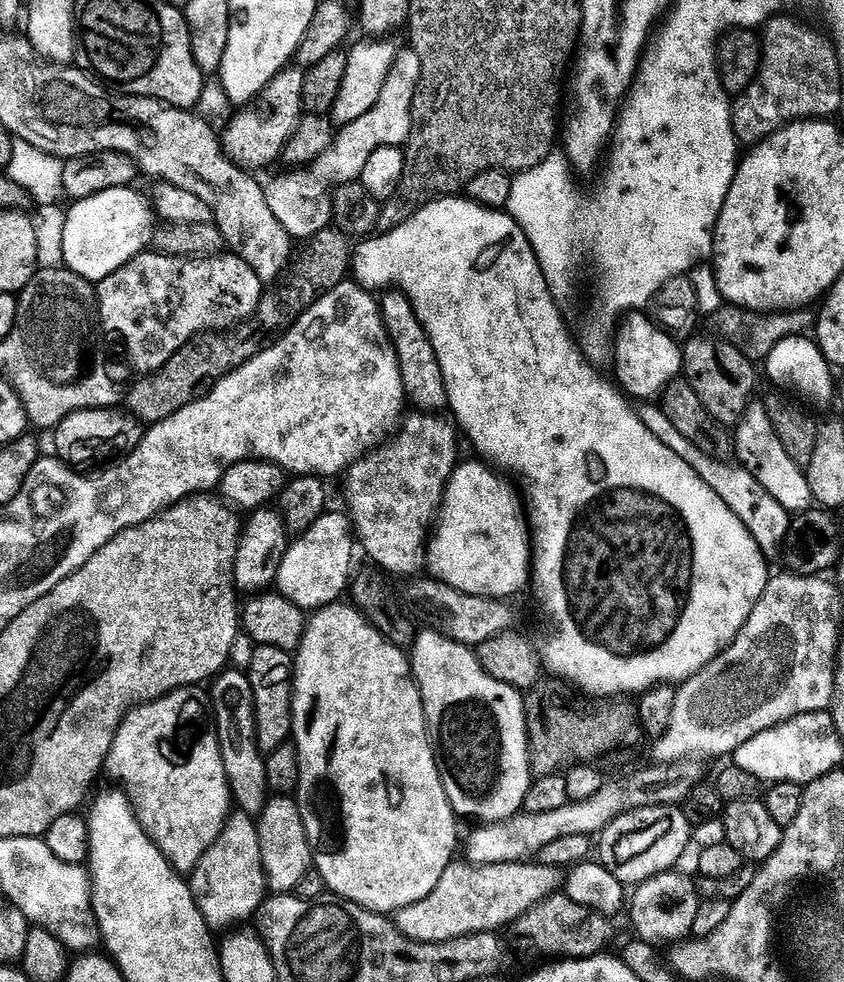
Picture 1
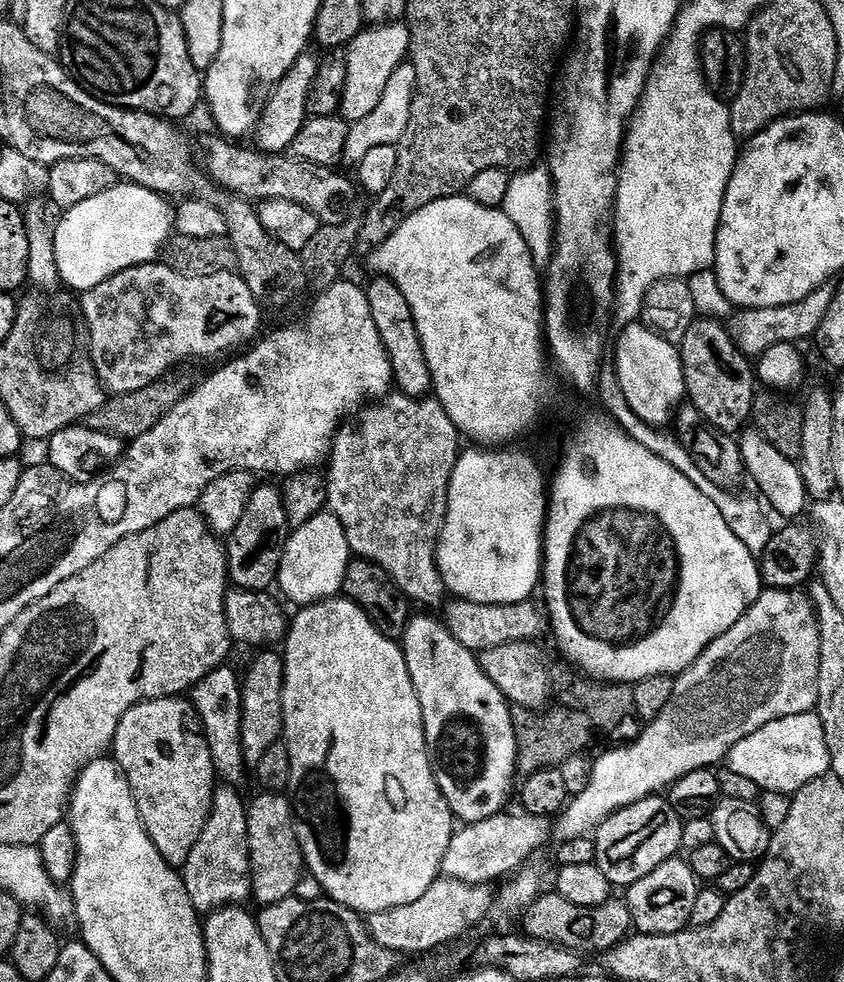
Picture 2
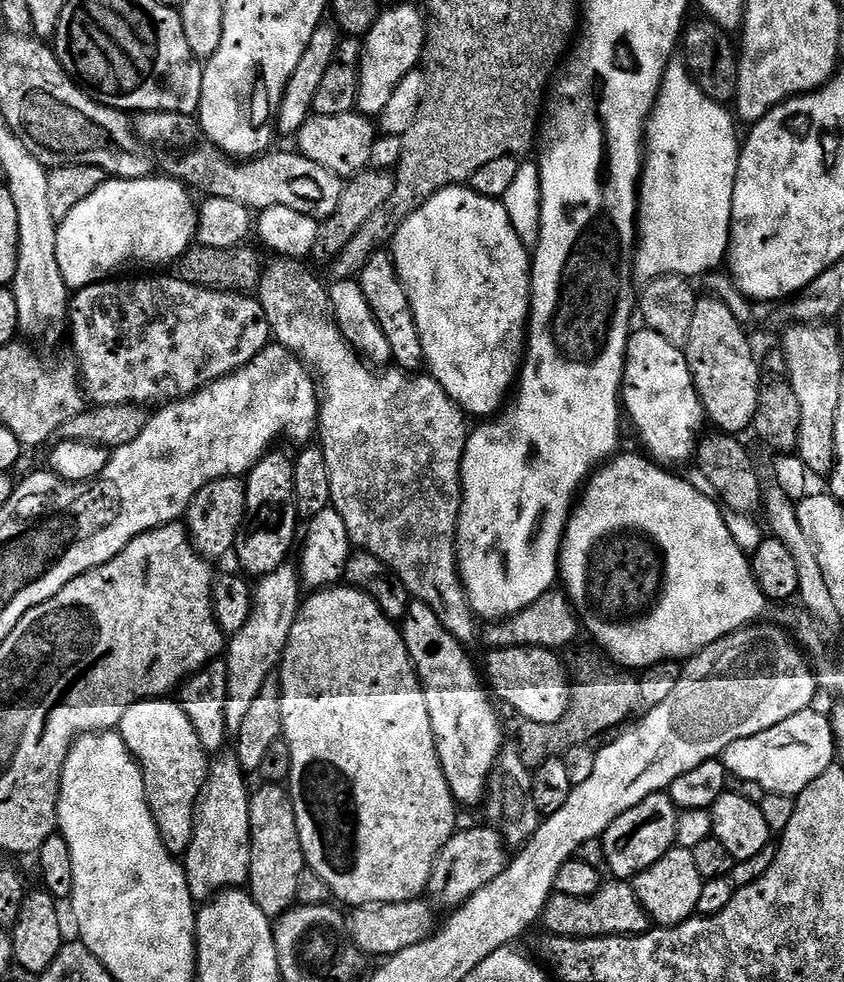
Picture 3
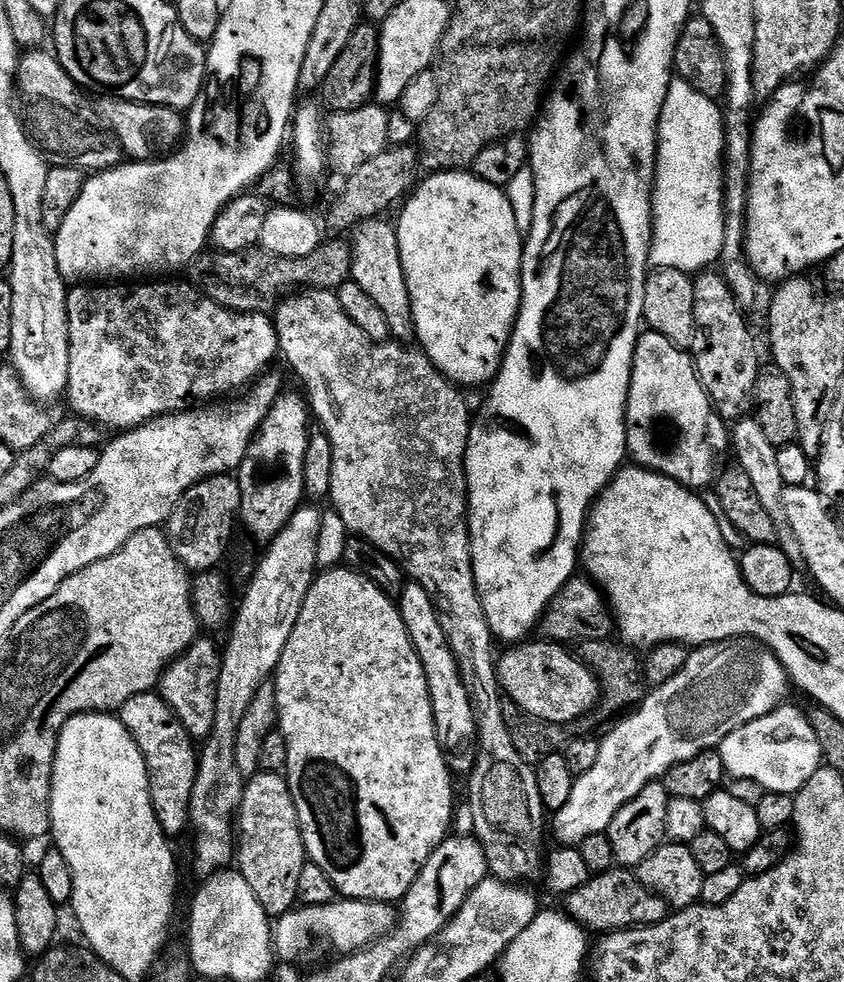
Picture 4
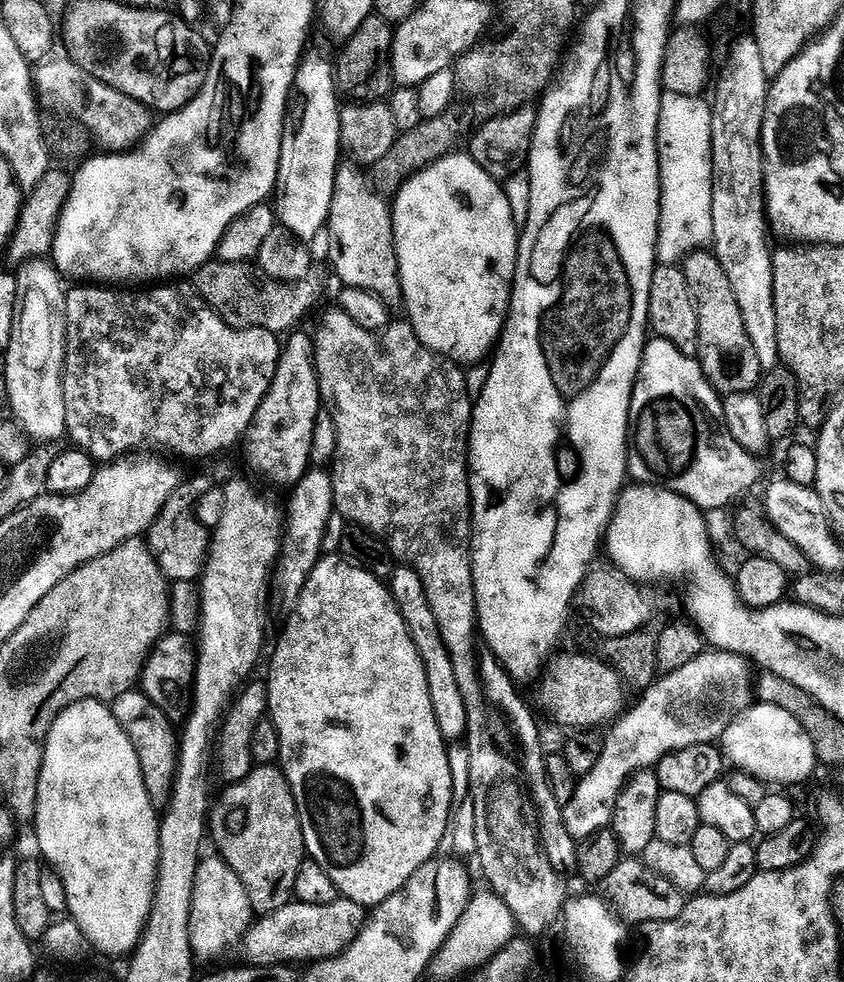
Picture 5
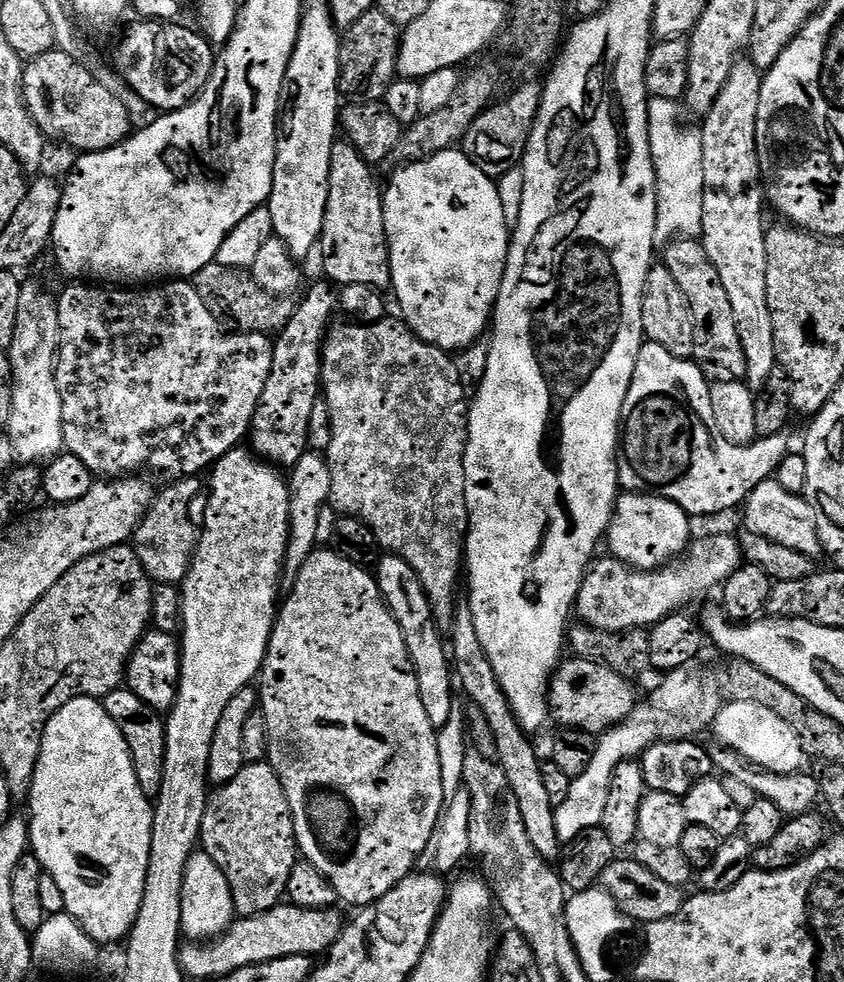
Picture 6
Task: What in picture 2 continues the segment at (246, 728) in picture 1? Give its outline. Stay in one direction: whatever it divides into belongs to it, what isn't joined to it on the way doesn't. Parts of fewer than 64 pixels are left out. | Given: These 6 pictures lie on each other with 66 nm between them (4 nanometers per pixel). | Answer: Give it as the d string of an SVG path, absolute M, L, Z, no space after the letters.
M229 666L214 669L206 678L202 678L190 690L190 699L200 722L204 726L204 737L208 739L212 761L217 773L224 776L229 785L239 785L244 776L246 763L244 761L244 746L242 744L242 724L244 718L244 689L241 677Z

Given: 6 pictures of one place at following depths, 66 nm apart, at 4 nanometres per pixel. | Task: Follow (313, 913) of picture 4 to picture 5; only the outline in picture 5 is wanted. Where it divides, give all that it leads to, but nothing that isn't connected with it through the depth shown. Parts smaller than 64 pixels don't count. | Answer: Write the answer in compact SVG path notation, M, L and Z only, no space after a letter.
M339 898L329 904L293 902L261 915L246 937L248 956L256 966L303 966L341 956L356 941L366 923L363 904Z

